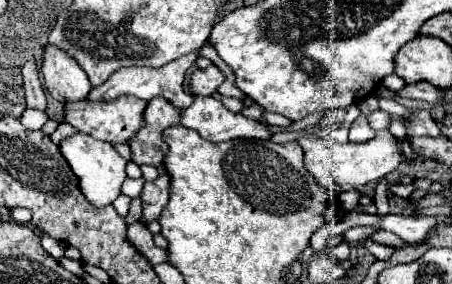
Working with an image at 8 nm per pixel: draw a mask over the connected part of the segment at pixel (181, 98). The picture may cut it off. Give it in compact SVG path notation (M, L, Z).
M190 53L190 55L186 55L186 57L182 57L182 59L176 59L174 63L168 63L168 65L164 65L164 67L160 67L160 69L130 67L130 69L116 71L106 83L94 87L94 89L90 91L90 95L88 95L86 101L114 101L114 99L118 99L120 95L134 95L134 97L140 97L140 99L144 99L144 101L150 101L150 99L162 95L162 97L166 97L170 103L174 103L176 107L186 109L186 107L192 105L192 103L190 103L192 99L190 99L190 95L184 93L182 83L184 83L186 71L194 65L196 57L198 57L198 53Z

